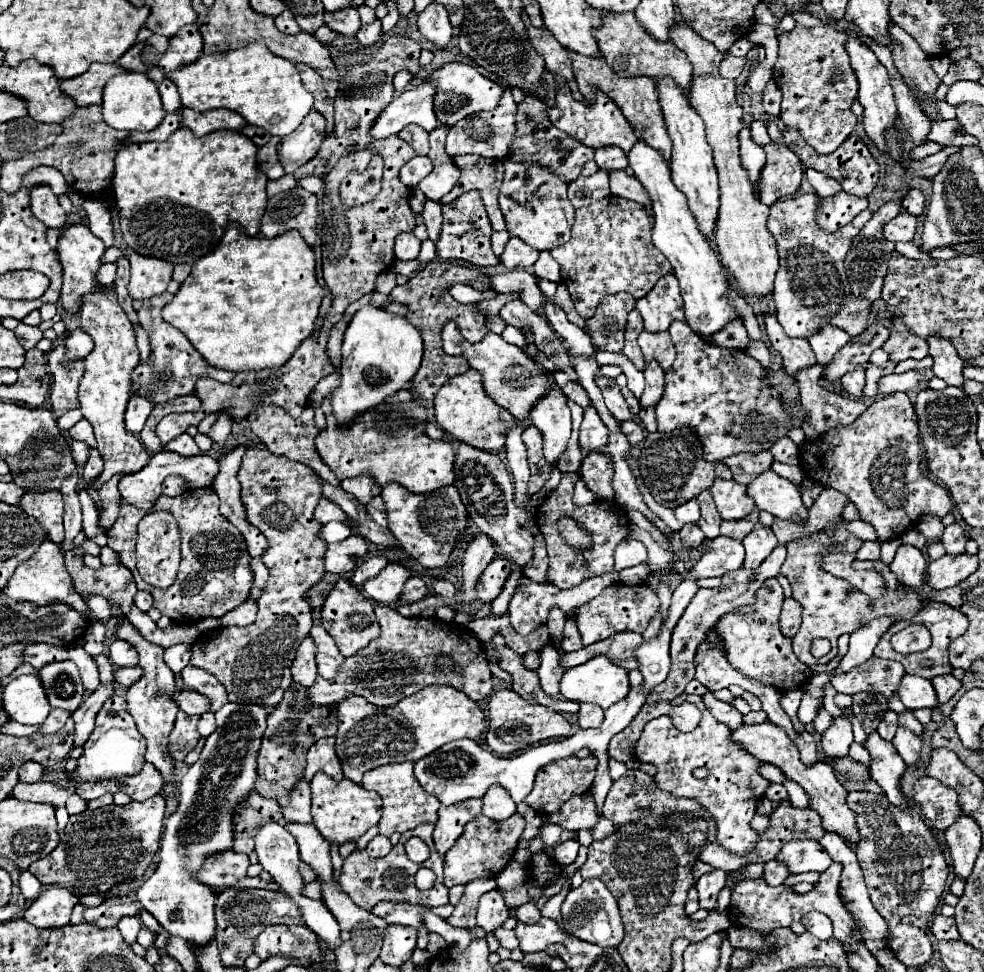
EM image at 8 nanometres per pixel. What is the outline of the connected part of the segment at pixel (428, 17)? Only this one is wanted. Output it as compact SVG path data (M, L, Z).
M428 4L420 14L418 14L418 30L426 40L432 44L446 48L448 42L452 40L452 24L448 20L448 12L442 4Z

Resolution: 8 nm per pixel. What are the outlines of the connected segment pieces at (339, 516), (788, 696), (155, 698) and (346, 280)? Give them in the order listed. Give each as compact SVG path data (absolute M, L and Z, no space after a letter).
M322 498L314 510L314 518L320 522L320 524L328 524L332 520L336 522L342 522L342 524L348 524L348 516L336 506L336 504L330 504L330 500Z
M790 690L790 692L782 694L782 700L780 700L780 704L782 704L782 708L788 712L788 716L790 716L795 729L798 732L803 732L805 730L805 725L802 724L797 717L800 698L802 698L802 692L800 692L800 690Z
M120 616L120 622L116 626L116 638L118 640L126 640L130 642L138 654L140 654L140 668L144 670L142 678L138 682L134 682L128 692L126 692L126 702L128 702L128 712L132 714L132 718L136 720L136 726L140 730L140 734L146 738L148 742L148 748L146 748L146 762L152 762L164 776L166 784L164 784L164 790L162 794L164 796L172 796L174 794L174 760L170 758L168 754L168 734L174 726L174 720L176 720L176 714L178 714L178 704L174 702L172 694L176 690L176 682L174 682L174 672L166 666L164 662L164 648L158 646L158 644L152 644L148 642L146 638L142 638L142 634L124 618Z
M396 134L374 140L372 150L376 150L384 158L384 178L382 178L382 192L374 198L374 202L364 204L360 208L346 208L338 200L338 186L346 178L346 174L362 172L370 160L370 150L354 152L338 160L338 164L326 174L324 178L324 198L322 198L322 268L324 268L324 282L330 288L334 300L328 316L342 316L344 310L364 294L374 290L374 280L378 274L390 268L394 260L394 238L400 232L414 230L414 214L410 210L408 198L410 190L400 182L398 172L400 168L416 156L414 148L400 140Z

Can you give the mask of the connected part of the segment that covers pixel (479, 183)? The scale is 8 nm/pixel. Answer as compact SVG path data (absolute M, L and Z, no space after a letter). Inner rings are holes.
M458 156L456 164L460 166L462 174L450 194L446 194L440 204L450 204L468 190L480 190L488 218L494 230L504 230L504 216L498 206L498 192L502 184L502 160L490 160L482 156Z

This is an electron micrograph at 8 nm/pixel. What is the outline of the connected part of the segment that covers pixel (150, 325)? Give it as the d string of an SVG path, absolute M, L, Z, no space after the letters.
M164 292L162 296L154 296L150 300L142 302L142 308L138 310L138 318L140 318L140 326L148 332L150 336L150 344L152 344L152 356L148 358L146 364L138 364L132 376L132 390L134 392L142 392L144 396L150 396L156 404L158 400L158 388L162 388L162 400L170 400L176 396L184 396L184 394L192 394L194 392L194 384L200 376L210 376L218 382L228 382L234 378L232 370L222 370L222 368L214 368L210 364L206 364L206 360L202 360L202 356L194 350L194 346L188 342L188 338L184 334L180 334L172 324L164 322L160 312L162 308L174 298L174 294Z

